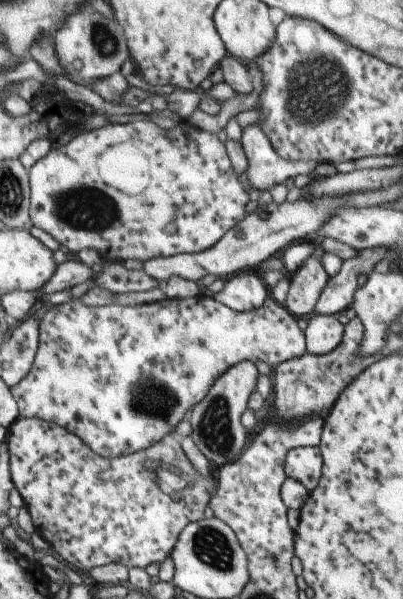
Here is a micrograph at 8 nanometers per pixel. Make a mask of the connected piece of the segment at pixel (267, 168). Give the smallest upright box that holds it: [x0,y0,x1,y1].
[240,123,318,192]

